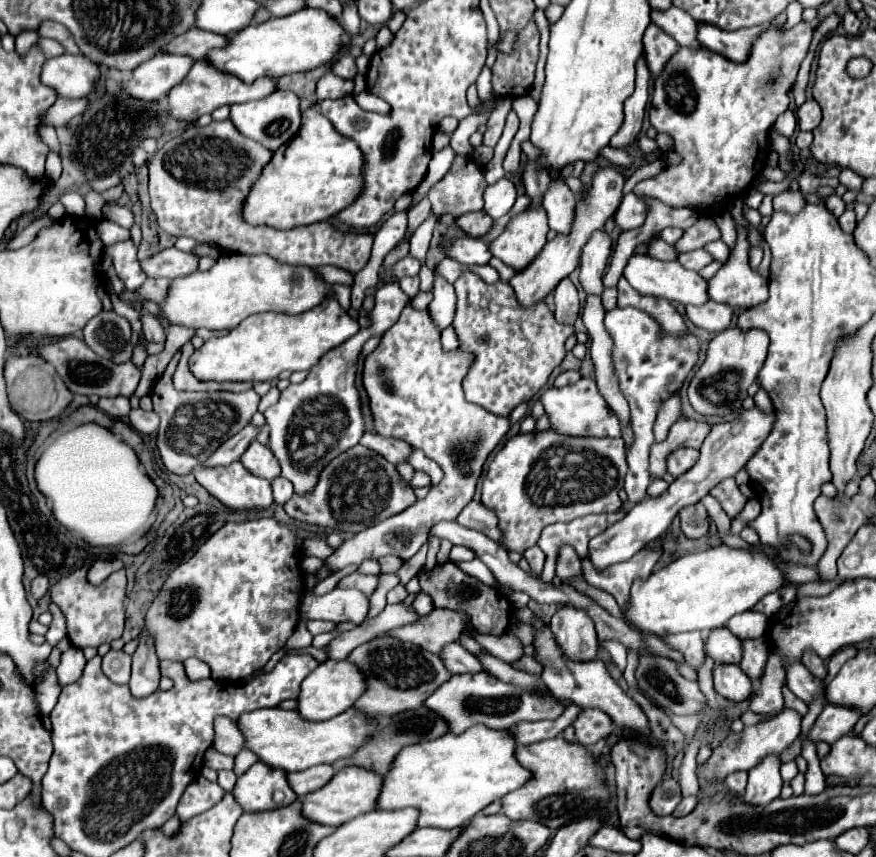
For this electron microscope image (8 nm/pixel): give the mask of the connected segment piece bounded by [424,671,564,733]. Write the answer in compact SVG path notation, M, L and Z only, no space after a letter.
M464 673L464 675L452 675L450 681L440 685L426 701L424 705L438 713L446 725L450 725L450 733L464 733L472 725L486 725L488 729L508 729L516 725L518 721L540 721L540 719L556 719L564 711L564 707L556 701L550 701L550 697L544 695L532 695L524 689L518 689L514 685L502 683L496 677L482 673Z

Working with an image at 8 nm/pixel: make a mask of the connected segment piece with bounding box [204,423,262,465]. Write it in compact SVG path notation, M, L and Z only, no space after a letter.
M246 425L240 433L236 433L234 437L230 437L226 443L222 443L216 453L204 463L204 465L230 465L234 461L240 459L240 455L246 451L246 447L258 437L258 433L262 431L262 427L258 425Z

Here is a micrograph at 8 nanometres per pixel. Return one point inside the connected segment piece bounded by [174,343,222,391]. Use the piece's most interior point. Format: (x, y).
(184, 380)

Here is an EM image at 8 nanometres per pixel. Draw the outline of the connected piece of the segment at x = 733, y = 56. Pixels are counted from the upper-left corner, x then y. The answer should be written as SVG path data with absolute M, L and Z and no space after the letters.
M782 12L766 27L756 25L738 31L722 31L722 29L714 29L712 25L698 25L698 41L702 41L702 45L706 49L712 49L714 53L734 63L742 63L746 61L746 57L750 57L754 37L758 37L758 33L766 31L770 26L784 24L786 19L786 13Z

